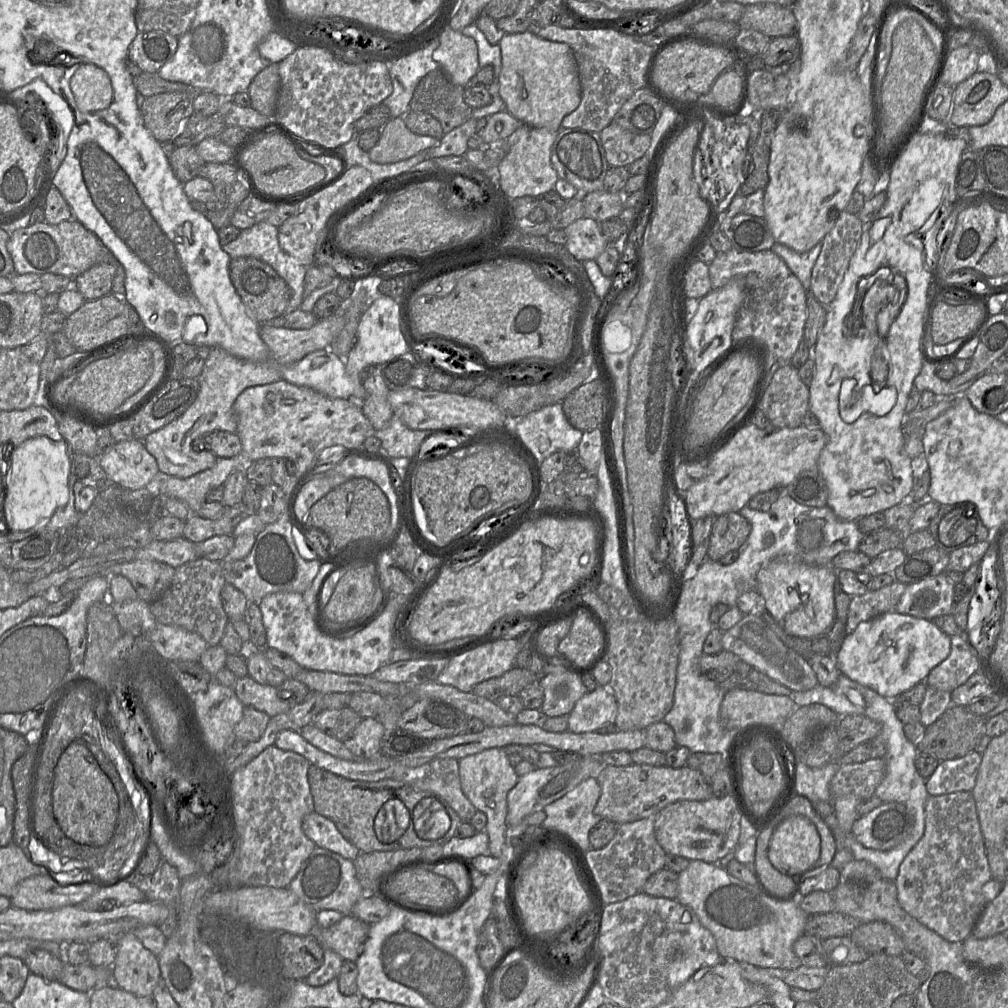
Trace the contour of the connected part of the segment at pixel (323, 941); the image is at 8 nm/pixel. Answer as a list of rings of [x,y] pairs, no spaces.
[[[343,915],[337,923],[323,928],[316,924],[308,935],[313,935],[323,948],[330,948],[339,954],[344,961],[356,961],[363,951],[370,925],[354,915]]]

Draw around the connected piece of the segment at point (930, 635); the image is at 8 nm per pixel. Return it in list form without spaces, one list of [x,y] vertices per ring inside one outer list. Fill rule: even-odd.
[[[890,611],[859,623],[857,628],[843,639],[835,653],[835,660],[841,674],[874,690],[880,696],[893,700],[916,684],[926,681],[930,671],[944,661],[950,652],[951,637],[941,631],[931,620]]]

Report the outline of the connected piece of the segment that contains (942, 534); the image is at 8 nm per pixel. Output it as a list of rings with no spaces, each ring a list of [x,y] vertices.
[[[971,502],[941,505],[928,530],[936,546],[948,553],[989,540],[993,536],[982,523],[977,507]]]

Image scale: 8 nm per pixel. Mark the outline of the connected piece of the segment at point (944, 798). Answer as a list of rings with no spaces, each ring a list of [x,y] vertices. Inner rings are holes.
[[[971,792],[929,795],[922,838],[899,866],[894,883],[901,907],[950,942],[964,942],[983,911],[983,885],[992,879]]]

